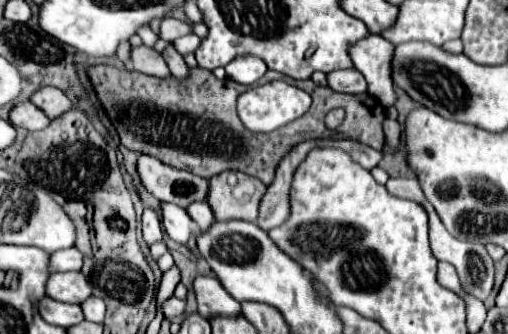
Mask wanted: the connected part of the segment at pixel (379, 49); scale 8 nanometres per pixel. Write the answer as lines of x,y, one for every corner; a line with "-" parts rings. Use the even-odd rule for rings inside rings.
371,35
371,39
363,39
363,43
357,43
351,49
355,69
359,69
367,79
369,95
373,95
383,107
393,107
397,103
397,93
389,75
395,45
379,35

